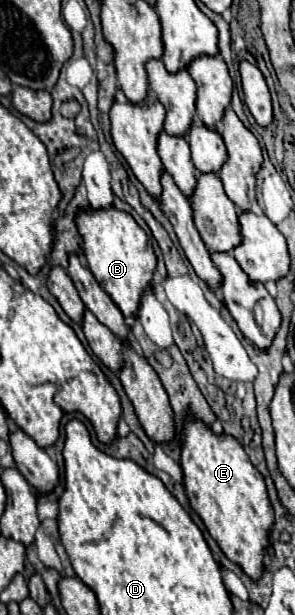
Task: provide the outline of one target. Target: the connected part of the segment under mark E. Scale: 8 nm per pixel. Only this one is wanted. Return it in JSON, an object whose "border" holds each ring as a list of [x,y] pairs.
{"border":[[[185,418],[181,434],[181,470],[189,504],[201,516],[209,534],[231,562],[239,564],[253,580],[259,580],[263,558],[271,544],[273,508],[269,504],[265,480],[249,462],[243,446],[229,434],[215,434],[201,420]]]}

